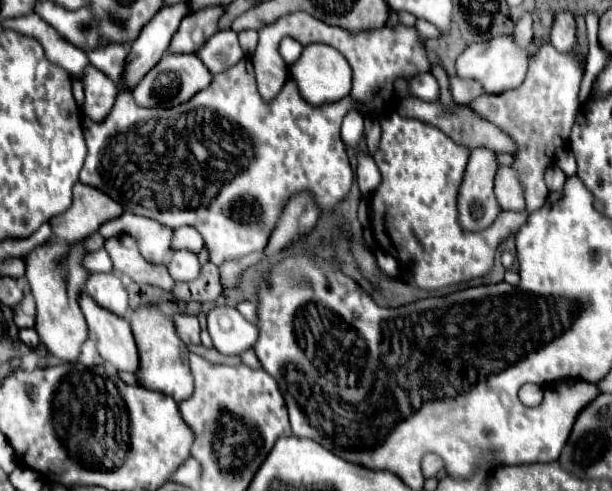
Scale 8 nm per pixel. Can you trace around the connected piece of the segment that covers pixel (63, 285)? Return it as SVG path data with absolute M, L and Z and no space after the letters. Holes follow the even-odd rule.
M48 242L44 246L34 248L26 260L26 278L30 282L32 296L38 306L36 326L34 330L40 336L44 348L58 360L76 362L80 356L80 348L88 338L88 326L82 318L78 306L78 294L84 290L84 282L88 272L82 268L82 256L86 250L82 246L70 246L64 242ZM64 258L70 258L70 266L64 266Z

